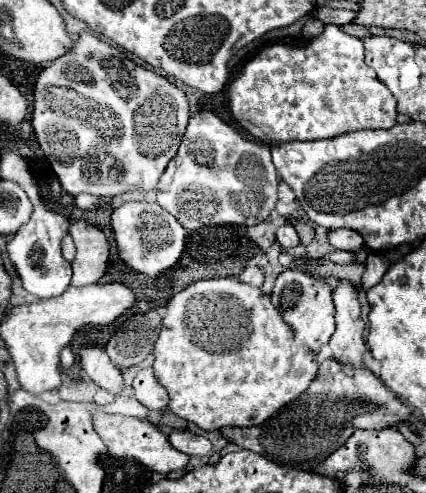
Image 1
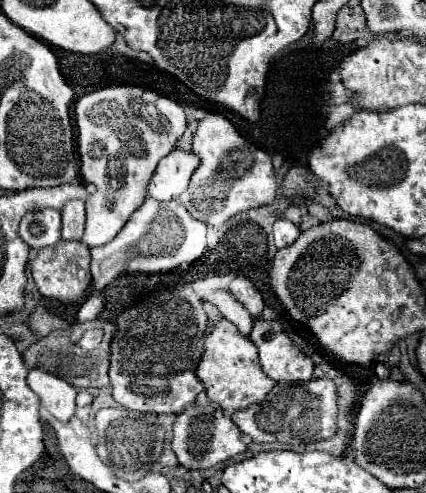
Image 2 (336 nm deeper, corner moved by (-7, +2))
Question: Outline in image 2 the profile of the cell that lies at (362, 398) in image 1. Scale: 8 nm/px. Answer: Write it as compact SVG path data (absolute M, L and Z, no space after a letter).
M311 379L307 383L277 385L263 401L231 413L233 423L251 437L255 443L285 443L285 445L307 445L313 441L335 435L337 425L337 395L331 379Z

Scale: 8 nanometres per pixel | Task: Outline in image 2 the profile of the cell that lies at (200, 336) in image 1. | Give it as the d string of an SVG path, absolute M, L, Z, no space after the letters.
M221 319L213 331L205 339L205 353L201 357L201 363L197 367L197 377L205 383L207 387L207 397L215 403L219 403L225 411L235 411L235 409L245 409L251 403L263 401L265 395L275 387L275 381L271 381L259 365L257 349L251 339L241 337L237 327Z

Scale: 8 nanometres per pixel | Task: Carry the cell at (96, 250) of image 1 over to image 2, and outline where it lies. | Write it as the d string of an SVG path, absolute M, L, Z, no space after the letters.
M107 87L83 95L75 101L75 123L77 123L77 147L81 157L81 177L91 181L97 191L87 197L87 227L83 243L99 247L111 241L121 227L129 221L131 213L143 205L147 197L147 181L155 173L159 161L177 145L185 133L185 111L173 99L157 95L143 87Z

